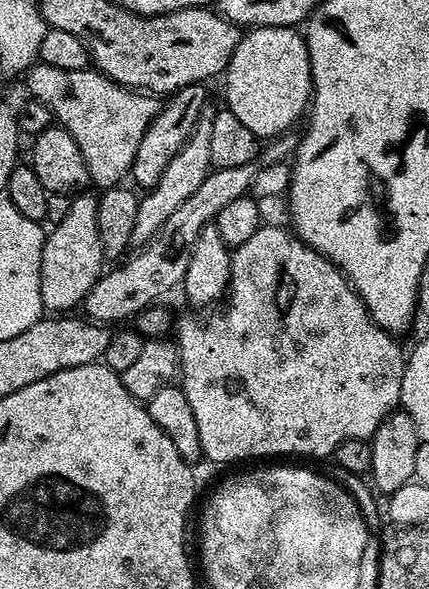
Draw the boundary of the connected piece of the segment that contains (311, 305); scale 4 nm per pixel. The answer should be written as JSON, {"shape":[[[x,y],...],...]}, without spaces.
{"shape":[[[263,224],[263,225],[262,225],[262,226],[261,226],[261,227],[260,227],[260,228],[259,228],[259,229],[258,229],[258,230],[257,230],[257,231],[256,231],[256,232],[255,232],[255,236],[251,236],[251,240],[243,240],[243,244],[242,244],[242,245],[241,245],[241,246],[238,246],[238,247],[236,247],[236,249],[234,249],[234,250],[233,250],[233,251],[232,251],[232,254],[231,254],[231,261],[230,261],[230,264],[229,264],[229,288],[228,288],[228,291],[227,291],[227,301],[226,301],[226,302],[225,302],[225,303],[224,303],[224,306],[225,306],[225,311],[221,311],[221,310],[217,310],[217,309],[214,309],[214,310],[213,310],[213,311],[212,311],[212,312],[209,312],[209,313],[213,313],[213,312],[214,312],[214,314],[209,314],[209,315],[207,315],[207,316],[206,316],[206,318],[204,318],[204,316],[203,316],[203,315],[201,315],[201,314],[204,314],[204,313],[201,313],[201,312],[189,312],[189,313],[193,313],[193,314],[185,314],[185,315],[183,315],[183,316],[182,316],[182,318],[181,318],[181,319],[179,319],[179,320],[178,320],[178,322],[177,322],[177,319],[176,319],[176,322],[175,322],[175,334],[176,334],[176,330],[177,330],[177,335],[175,335],[175,341],[176,341],[176,344],[177,344],[177,352],[178,352],[178,355],[179,355],[179,385],[180,385],[180,387],[181,387],[181,389],[182,389],[182,390],[184,390],[184,392],[185,392],[185,395],[186,395],[186,396],[187,396],[187,404],[191,404],[191,412],[192,412],[192,413],[193,413],[193,414],[194,414],[194,416],[195,416],[195,425],[196,425],[196,426],[197,426],[197,427],[199,427],[199,444],[200,444],[200,445],[201,445],[201,453],[202,453],[202,455],[204,455],[204,457],[205,457],[205,458],[206,458],[206,459],[207,459],[207,458],[208,458],[208,457],[209,457],[209,458],[210,458],[210,460],[211,460],[211,461],[213,461],[213,462],[241,462],[241,461],[243,461],[243,460],[244,460],[244,458],[269,458],[269,459],[265,459],[265,460],[277,460],[277,459],[280,459],[280,458],[277,458],[277,457],[279,457],[279,456],[280,456],[280,454],[302,454],[302,456],[303,456],[303,457],[305,457],[305,458],[325,458],[325,457],[327,457],[327,459],[328,459],[328,458],[329,458],[329,457],[330,457],[330,455],[332,455],[332,454],[333,454],[333,453],[334,453],[334,450],[335,450],[335,449],[336,449],[336,447],[337,447],[337,446],[338,446],[338,445],[339,445],[339,444],[341,444],[341,443],[342,443],[342,442],[344,442],[344,441],[345,441],[345,440],[355,440],[355,439],[356,439],[356,438],[361,438],[361,439],[366,439],[366,440],[369,440],[369,439],[372,439],[372,436],[373,436],[373,433],[374,433],[374,432],[376,432],[376,431],[377,431],[377,429],[378,429],[378,428],[379,428],[379,424],[380,424],[380,423],[381,423],[381,422],[382,422],[382,420],[383,420],[383,419],[384,419],[384,418],[385,418],[385,417],[386,417],[386,416],[388,416],[388,415],[389,415],[389,414],[392,414],[392,413],[393,413],[393,411],[394,411],[394,410],[396,410],[396,409],[398,409],[398,406],[399,406],[399,400],[400,400],[400,385],[401,385],[401,383],[402,383],[402,382],[403,382],[403,374],[404,374],[404,368],[405,368],[405,359],[406,359],[406,355],[407,355],[407,354],[406,354],[406,351],[405,351],[405,350],[404,350],[404,349],[403,349],[403,350],[402,350],[402,351],[401,351],[401,346],[400,346],[400,344],[399,344],[399,343],[397,343],[397,342],[400,342],[400,341],[398,341],[398,339],[397,339],[397,338],[396,338],[396,337],[394,337],[394,335],[392,335],[392,334],[389,334],[389,333],[387,333],[387,332],[386,332],[386,331],[385,331],[385,330],[384,330],[384,329],[383,329],[383,328],[379,328],[379,324],[375,324],[375,323],[374,323],[374,322],[373,322],[373,318],[372,318],[372,316],[371,316],[371,315],[369,315],[369,309],[367,309],[367,307],[365,307],[365,305],[364,305],[364,304],[363,304],[363,300],[362,300],[362,299],[361,299],[361,297],[360,297],[360,296],[358,296],[358,295],[357,295],[357,292],[356,292],[356,290],[354,290],[354,289],[353,289],[353,286],[352,286],[352,284],[351,284],[351,283],[350,283],[350,282],[349,282],[349,280],[348,280],[348,278],[346,278],[346,276],[345,276],[345,274],[344,274],[344,272],[343,272],[343,271],[342,271],[342,270],[341,270],[341,267],[340,267],[340,266],[336,266],[336,265],[335,265],[335,264],[334,264],[334,262],[333,262],[333,261],[332,261],[332,260],[330,260],[330,258],[324,258],[324,257],[323,257],[323,256],[322,256],[322,255],[321,255],[321,254],[320,254],[320,253],[319,253],[319,252],[315,252],[315,251],[314,251],[314,250],[313,250],[313,249],[312,249],[312,248],[311,248],[311,247],[309,247],[309,246],[308,246],[308,244],[306,244],[306,242],[302,242],[302,241],[301,241],[301,239],[300,239],[300,238],[298,238],[298,237],[297,237],[297,235],[296,235],[296,234],[294,234],[294,233],[293,233],[293,231],[292,231],[292,229],[289,229],[289,228],[286,228],[286,227],[285,227],[285,230],[284,230],[284,228],[283,228],[283,227],[281,227],[281,226],[269,226],[269,224]]]}

